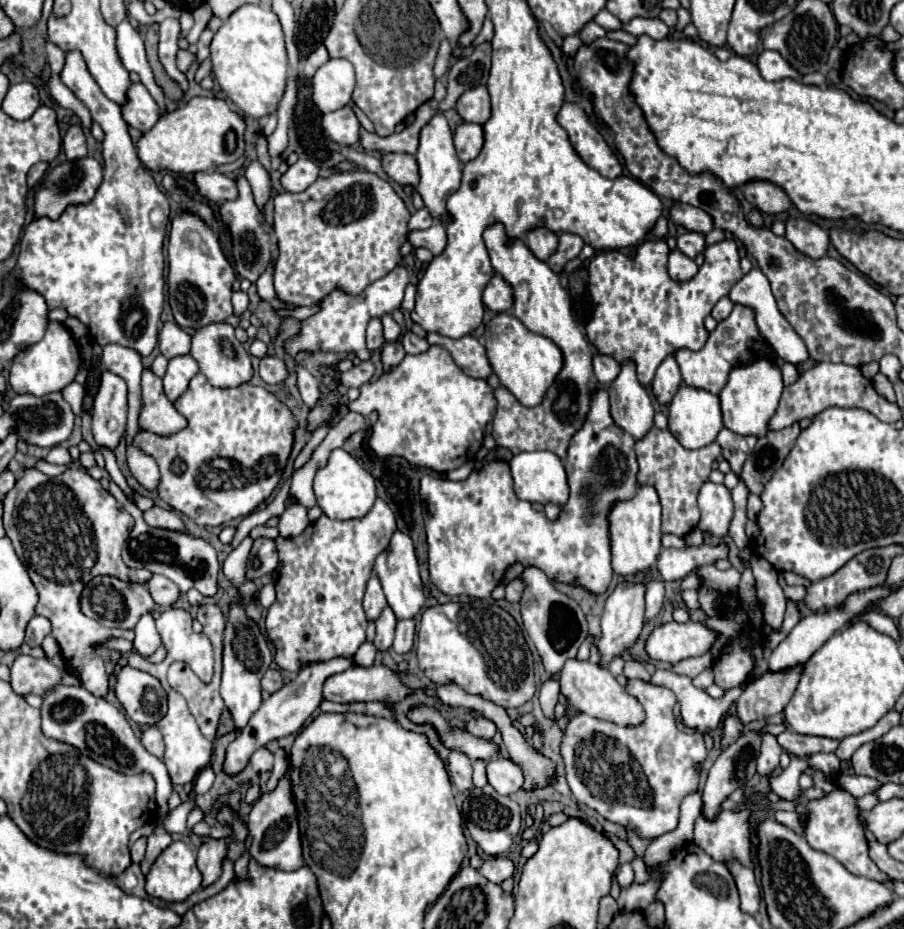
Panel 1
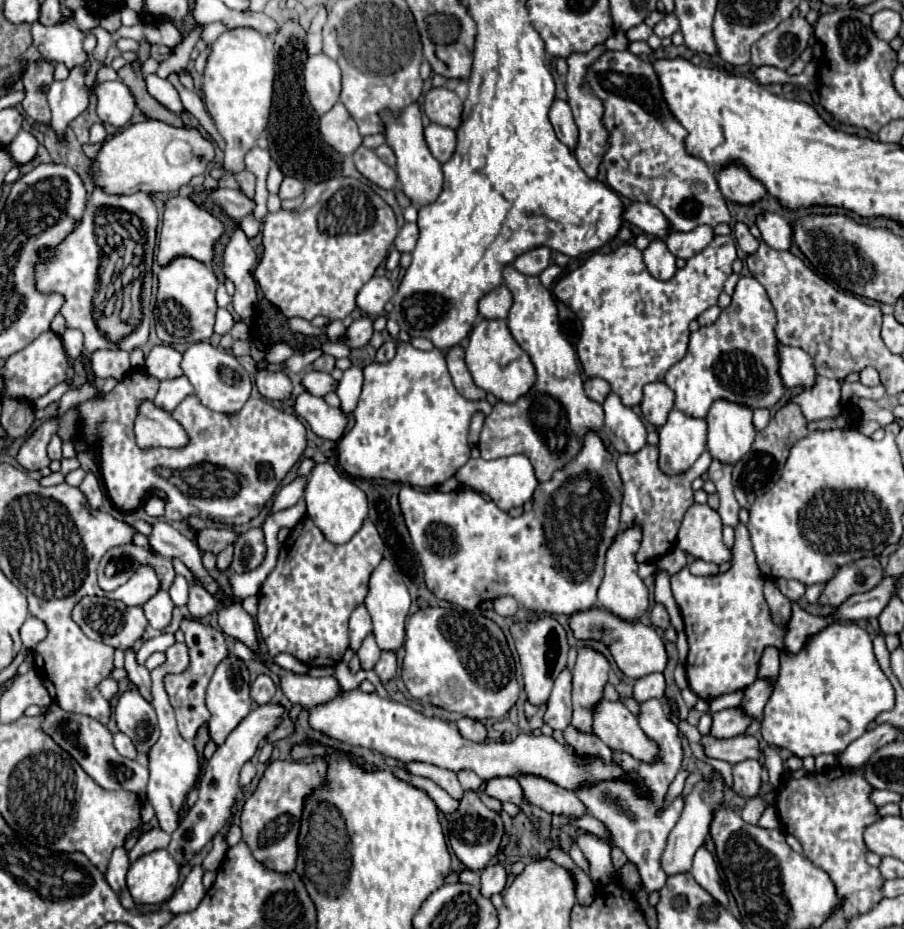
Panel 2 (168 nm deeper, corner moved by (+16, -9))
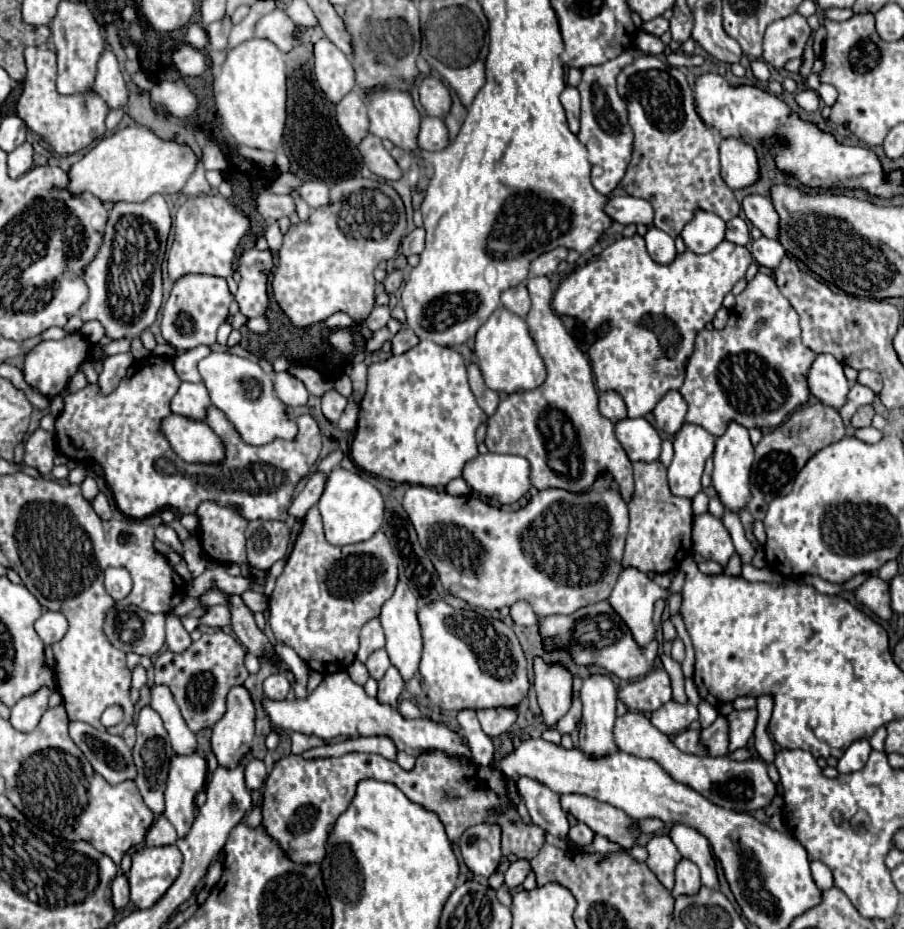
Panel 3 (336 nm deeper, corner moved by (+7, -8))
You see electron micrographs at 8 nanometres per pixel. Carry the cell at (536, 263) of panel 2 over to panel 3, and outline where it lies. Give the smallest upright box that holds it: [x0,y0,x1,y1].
[529,247,567,275]

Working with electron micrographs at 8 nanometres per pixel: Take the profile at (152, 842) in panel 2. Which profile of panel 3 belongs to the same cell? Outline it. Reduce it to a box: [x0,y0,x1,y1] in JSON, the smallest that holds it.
[145,817,177,847]

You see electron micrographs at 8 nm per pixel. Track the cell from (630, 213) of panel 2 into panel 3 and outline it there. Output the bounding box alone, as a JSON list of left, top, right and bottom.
[605,195,655,225]

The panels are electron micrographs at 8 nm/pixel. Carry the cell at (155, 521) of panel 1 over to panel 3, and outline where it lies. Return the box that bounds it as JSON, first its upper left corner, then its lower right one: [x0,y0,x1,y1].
[219,591,273,657]

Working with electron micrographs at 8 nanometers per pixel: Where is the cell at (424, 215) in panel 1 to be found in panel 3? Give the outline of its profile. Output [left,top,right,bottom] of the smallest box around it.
[401,227,425,257]

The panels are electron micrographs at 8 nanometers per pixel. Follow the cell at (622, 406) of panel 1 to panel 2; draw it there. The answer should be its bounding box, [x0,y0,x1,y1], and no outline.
[602,392,648,454]

